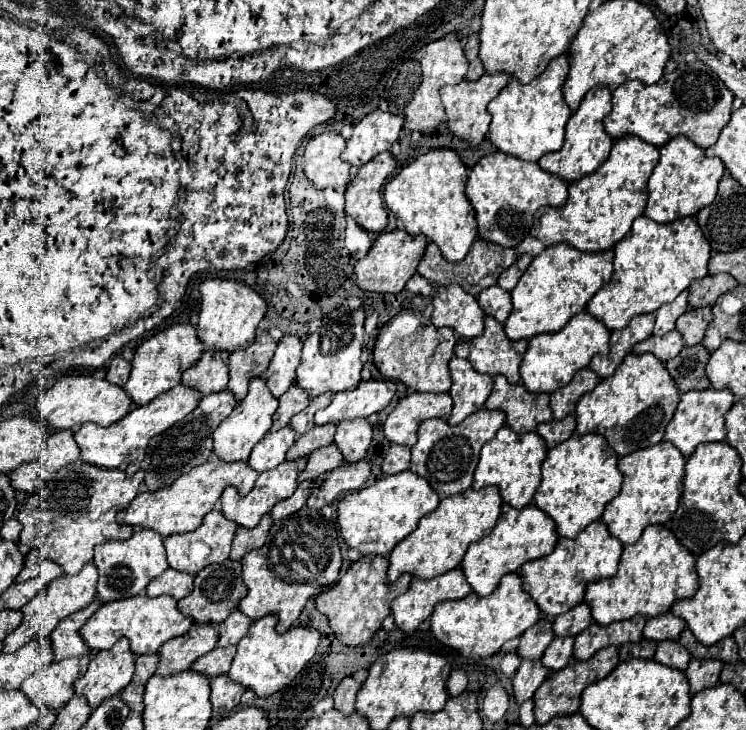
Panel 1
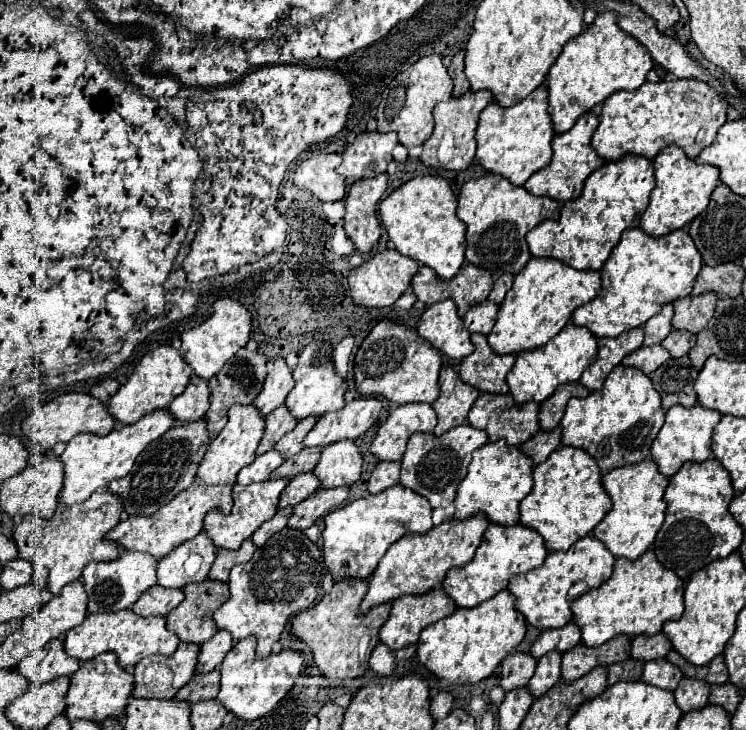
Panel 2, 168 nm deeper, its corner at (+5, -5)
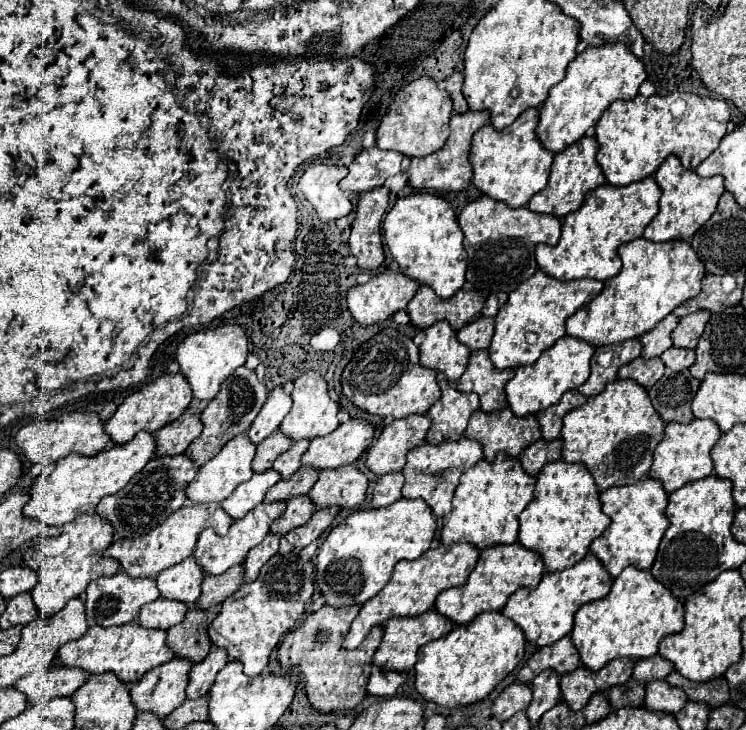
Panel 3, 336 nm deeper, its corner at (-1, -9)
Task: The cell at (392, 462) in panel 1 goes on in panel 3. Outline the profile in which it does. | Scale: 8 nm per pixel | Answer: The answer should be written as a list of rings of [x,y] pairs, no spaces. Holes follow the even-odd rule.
[[[390,472],[384,476],[378,476],[378,482],[372,492],[372,506],[382,508],[398,498],[402,498],[402,484],[404,484],[404,474],[402,472]]]

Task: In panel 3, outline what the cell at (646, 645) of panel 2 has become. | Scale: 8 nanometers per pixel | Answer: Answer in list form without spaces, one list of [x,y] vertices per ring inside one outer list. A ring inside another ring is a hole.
[[[656,654],[654,658],[646,658],[646,660],[636,662],[632,676],[638,682],[646,684],[650,680],[662,680],[662,678],[666,678],[672,670],[674,670],[672,662],[668,662],[666,658],[660,658],[660,654]]]

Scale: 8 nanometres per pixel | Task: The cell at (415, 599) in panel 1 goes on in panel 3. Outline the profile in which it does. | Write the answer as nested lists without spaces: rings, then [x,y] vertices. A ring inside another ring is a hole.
[[[434,608],[426,610],[420,616],[408,616],[408,618],[390,618],[384,626],[384,638],[374,654],[374,664],[380,668],[388,668],[388,670],[412,670],[416,664],[416,654],[418,648],[424,646],[426,642],[432,642],[444,634],[448,634],[454,628],[452,622],[448,622],[448,618],[442,618],[442,614],[436,614]]]

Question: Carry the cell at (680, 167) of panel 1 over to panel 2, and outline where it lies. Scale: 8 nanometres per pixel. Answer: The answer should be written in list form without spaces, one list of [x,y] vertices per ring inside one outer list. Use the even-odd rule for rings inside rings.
[[[666,146],[654,158],[654,176],[656,188],[650,194],[650,204],[640,218],[640,228],[650,236],[666,236],[674,230],[690,224],[710,202],[710,194],[718,184],[718,168],[710,164],[696,164],[686,158],[678,146]]]

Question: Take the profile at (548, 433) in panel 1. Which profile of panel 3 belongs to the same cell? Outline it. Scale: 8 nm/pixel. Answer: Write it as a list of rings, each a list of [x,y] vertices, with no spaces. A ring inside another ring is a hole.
[[[556,438],[556,440],[538,440],[534,442],[532,446],[528,446],[522,454],[522,468],[530,474],[530,476],[536,476],[542,466],[546,462],[552,462],[552,460],[560,460],[562,458],[562,440]]]

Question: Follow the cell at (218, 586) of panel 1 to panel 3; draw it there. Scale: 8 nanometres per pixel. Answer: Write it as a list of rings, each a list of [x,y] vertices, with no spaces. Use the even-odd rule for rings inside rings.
[[[190,606],[184,622],[168,630],[166,644],[174,650],[176,656],[188,658],[192,662],[204,660],[204,656],[212,648],[212,642],[208,638],[208,626],[212,624],[216,612],[218,610],[202,610],[202,608]]]

